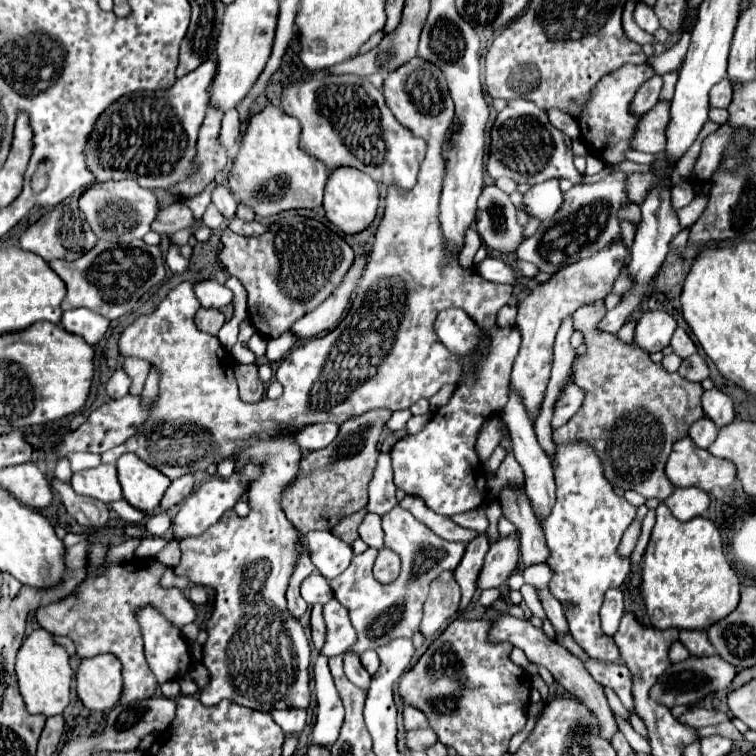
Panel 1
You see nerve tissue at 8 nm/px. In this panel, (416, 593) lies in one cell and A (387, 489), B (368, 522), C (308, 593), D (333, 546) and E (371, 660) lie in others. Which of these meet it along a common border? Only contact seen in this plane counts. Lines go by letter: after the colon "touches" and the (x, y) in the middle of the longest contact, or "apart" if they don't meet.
A: touches (390, 510)
B: touches (382, 531)
C: touches (331, 588)
D: touches (344, 570)
E: touches (366, 650)

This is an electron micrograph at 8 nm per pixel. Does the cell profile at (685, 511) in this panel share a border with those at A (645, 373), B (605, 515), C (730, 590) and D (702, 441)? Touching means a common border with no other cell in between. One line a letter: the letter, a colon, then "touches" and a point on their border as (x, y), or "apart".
A: touches (670, 494)
B: apart
C: touches (680, 519)
D: apart

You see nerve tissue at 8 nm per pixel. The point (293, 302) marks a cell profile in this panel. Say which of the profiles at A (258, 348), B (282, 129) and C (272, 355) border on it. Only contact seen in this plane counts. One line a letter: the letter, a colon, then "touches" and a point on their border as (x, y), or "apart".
A: touches (262, 334)
B: touches (289, 211)
C: touches (279, 335)

